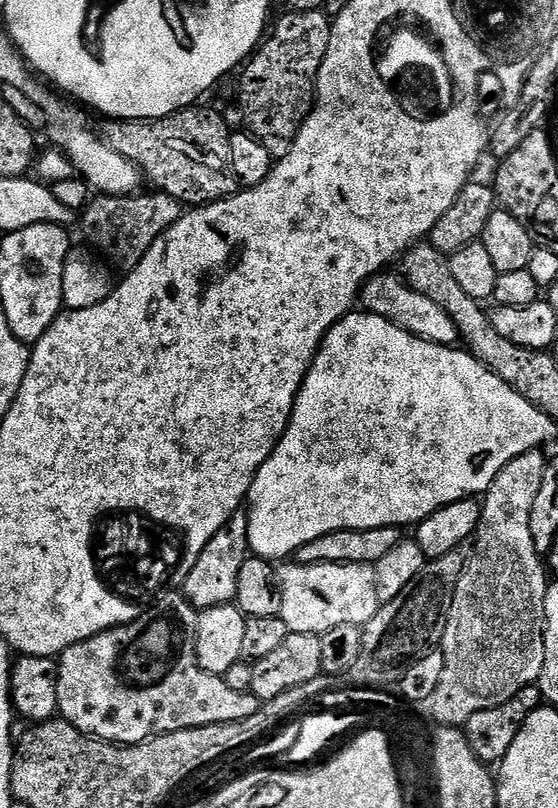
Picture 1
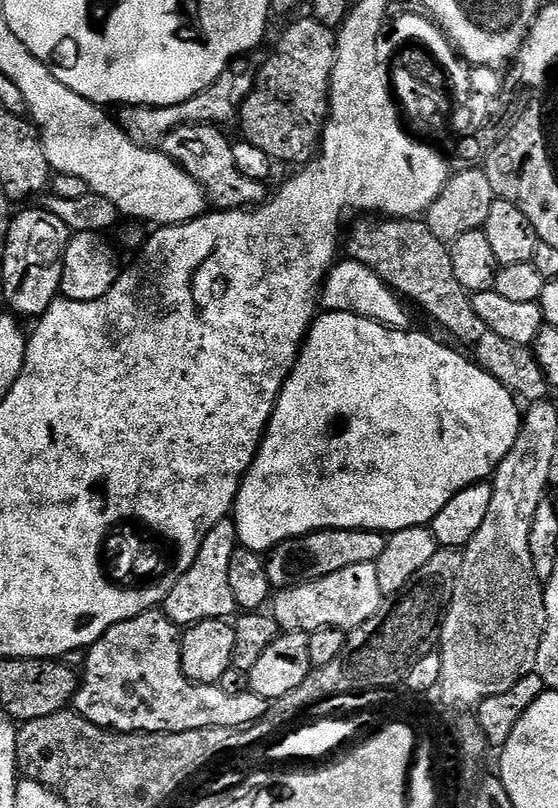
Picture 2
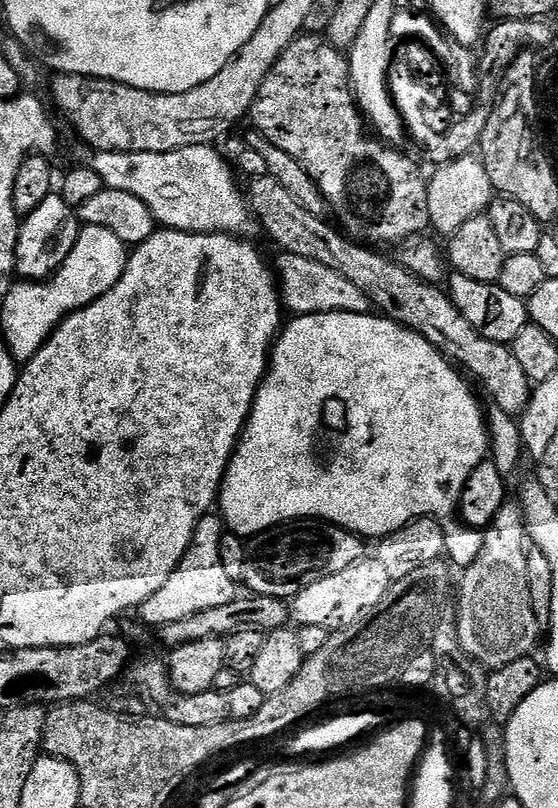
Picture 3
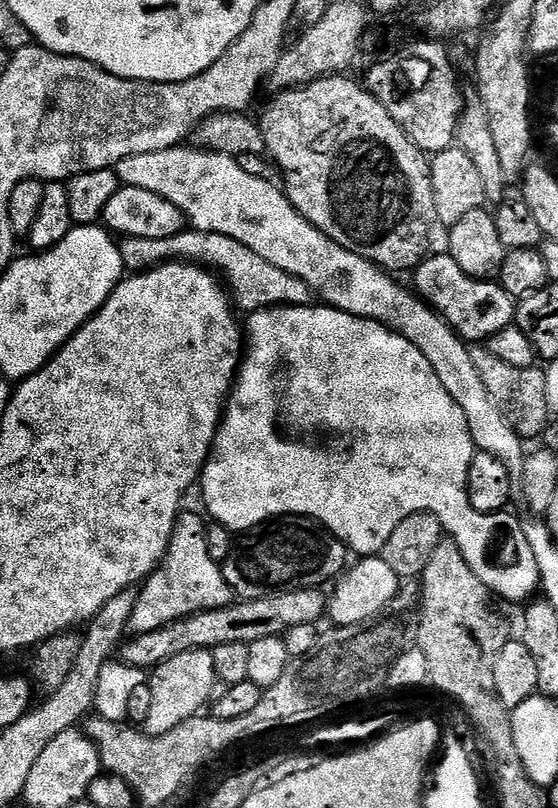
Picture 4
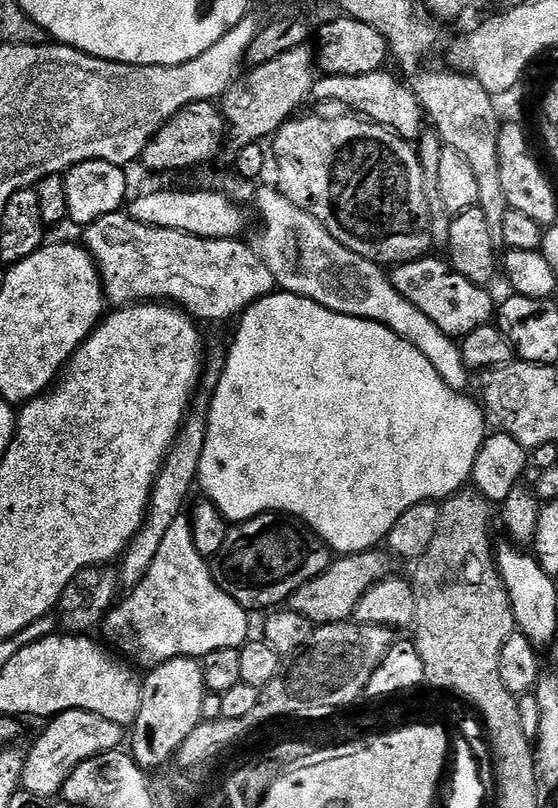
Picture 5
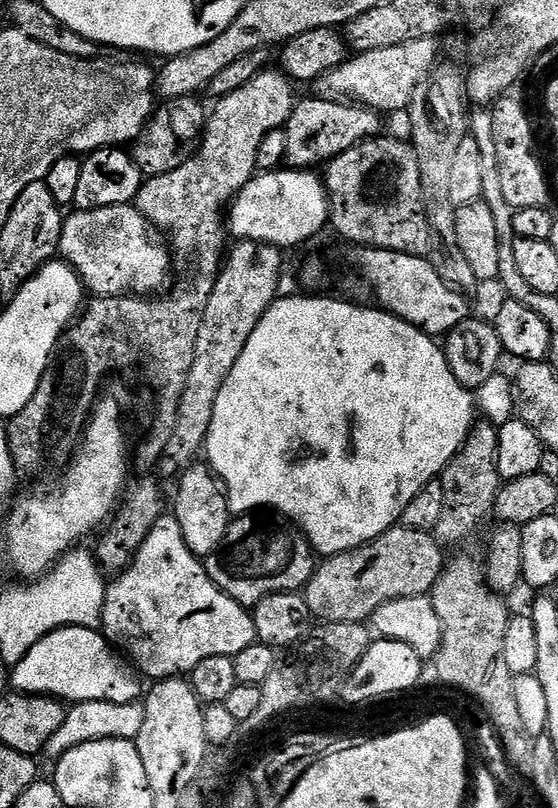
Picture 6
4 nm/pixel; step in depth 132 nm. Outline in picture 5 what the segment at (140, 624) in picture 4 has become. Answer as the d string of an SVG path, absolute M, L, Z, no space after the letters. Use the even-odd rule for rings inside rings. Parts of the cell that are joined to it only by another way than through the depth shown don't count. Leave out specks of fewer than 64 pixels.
M183 515L174 518L146 578L108 611L102 633L125 661L151 670L174 658L203 658L210 650L240 649L250 639L248 616L249 609L230 598L212 577L209 561L194 546L191 519Z

